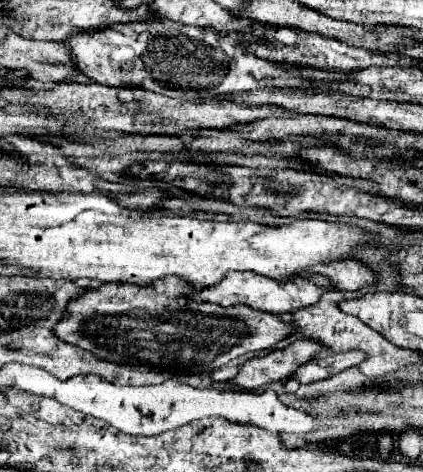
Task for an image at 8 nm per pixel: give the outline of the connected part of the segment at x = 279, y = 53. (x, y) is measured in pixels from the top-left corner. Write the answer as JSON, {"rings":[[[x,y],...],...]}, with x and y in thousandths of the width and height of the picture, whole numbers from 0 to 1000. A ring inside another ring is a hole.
{"rings":[[[723,70],[704,78],[695,95],[667,95],[657,87],[634,91],[629,125],[657,133],[700,133],[700,138],[752,138],[775,146],[809,146],[818,155],[865,146],[879,138],[875,125],[832,125],[813,112],[813,95],[794,83],[771,83],[752,70]]]}

